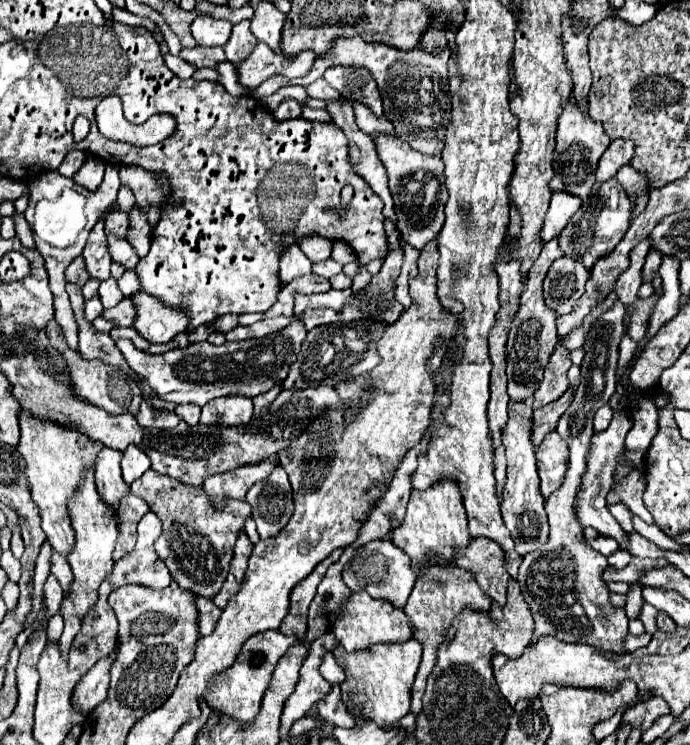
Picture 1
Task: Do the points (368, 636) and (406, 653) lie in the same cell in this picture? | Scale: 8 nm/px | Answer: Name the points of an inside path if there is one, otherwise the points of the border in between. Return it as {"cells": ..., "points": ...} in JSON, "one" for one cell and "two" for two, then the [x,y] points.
{"cells":"two","points":[[339,643],[349,653],[369,652],[375,646],[403,644],[413,637]]}

